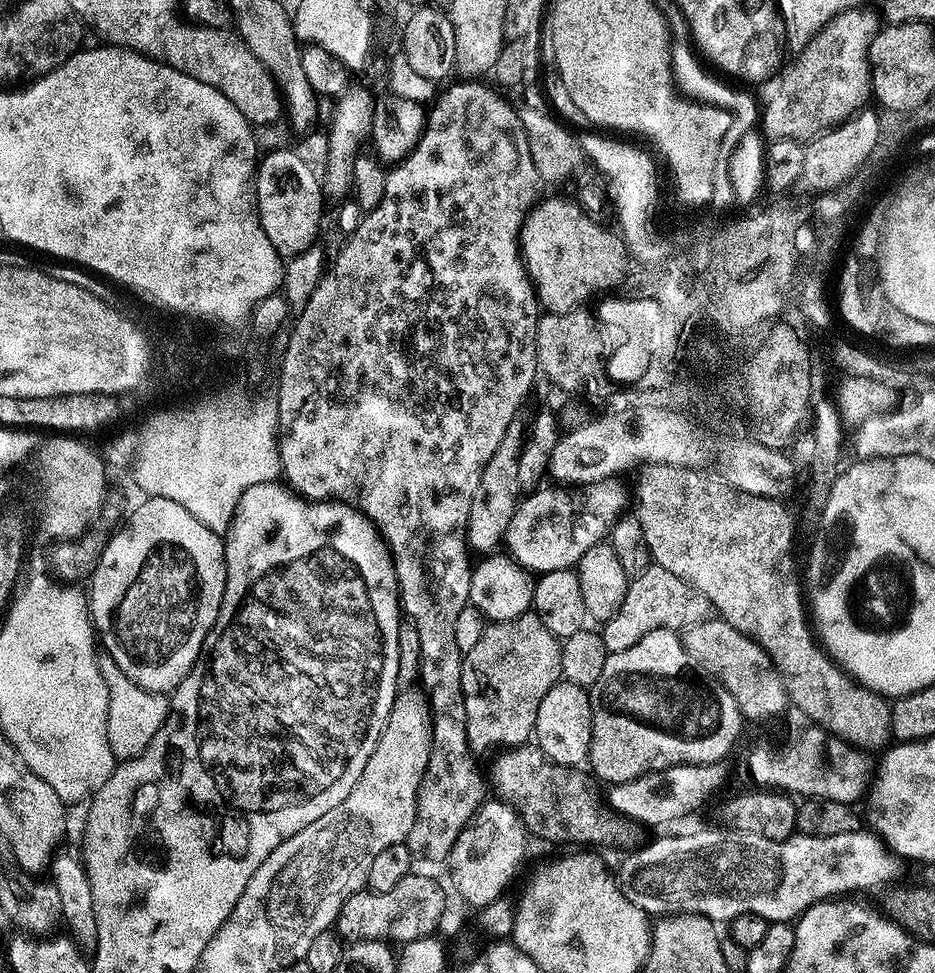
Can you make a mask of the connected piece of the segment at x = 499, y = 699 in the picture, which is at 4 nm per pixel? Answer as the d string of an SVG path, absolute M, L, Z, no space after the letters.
M529 610L510 621L489 623L482 638L466 653L460 661L460 689L464 699L464 725L468 731L468 745L473 753L488 752L491 748L507 750L518 748L533 739L538 718L538 706L542 698L550 694L554 685L561 683L560 675L561 641Z

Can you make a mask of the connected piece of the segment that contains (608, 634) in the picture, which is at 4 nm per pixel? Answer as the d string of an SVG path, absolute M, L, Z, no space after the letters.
M649 566L633 575L628 582L626 596L622 598L622 606L609 620L603 621L602 635L608 653L626 650L638 642L650 630L671 628L683 630L713 619L714 609L712 604L698 590L694 590L682 578L670 574L670 570L662 570Z

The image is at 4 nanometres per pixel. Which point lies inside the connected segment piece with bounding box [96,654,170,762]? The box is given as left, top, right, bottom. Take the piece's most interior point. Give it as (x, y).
(135, 714)

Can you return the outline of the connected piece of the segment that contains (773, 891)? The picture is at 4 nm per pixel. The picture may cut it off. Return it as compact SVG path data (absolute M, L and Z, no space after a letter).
M719 830L720 832L692 832L689 836L668 836L665 840L656 840L653 844L648 845L646 848L642 849L641 852L636 852L632 857L629 858L628 864L632 867L632 877L628 880L628 888L626 884L626 895L628 901L634 906L638 906L642 911L648 913L649 917L652 918L663 918L665 916L686 916L686 915L694 915L694 916L705 916L708 920L713 922L729 922L738 918L739 915L758 915L762 917L767 922L792 922L795 921L798 917L800 917L806 909L808 909L811 904L818 903L819 900L827 900L829 898L840 898L845 894L852 894L855 888L872 888L875 884L884 884L887 885L889 882L887 880L892 880L896 875L900 872L900 864L901 861L898 859L897 853L889 850L884 841L877 838L871 831L864 832L865 830L857 830L855 832L851 832L850 834L834 834L834 838L818 838L817 836L802 836L799 834L793 834L788 837L787 840L767 840L766 838L762 838L758 834L754 834L753 832L734 832L731 830Z

